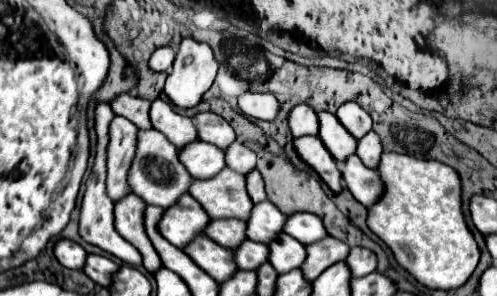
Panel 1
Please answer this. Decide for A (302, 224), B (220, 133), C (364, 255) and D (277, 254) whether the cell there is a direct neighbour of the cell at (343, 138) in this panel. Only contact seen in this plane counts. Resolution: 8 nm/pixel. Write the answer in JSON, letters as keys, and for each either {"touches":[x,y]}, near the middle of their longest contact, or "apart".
{"A":"apart","B":"apart","C":"apart","D":"apart"}

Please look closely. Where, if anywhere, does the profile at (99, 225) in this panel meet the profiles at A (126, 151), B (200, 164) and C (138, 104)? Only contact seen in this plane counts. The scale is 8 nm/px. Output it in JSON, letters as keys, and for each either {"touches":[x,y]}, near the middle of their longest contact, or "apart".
{"A":{"touches":[107,163]},"B":"apart","C":{"touches":[112,109]}}

